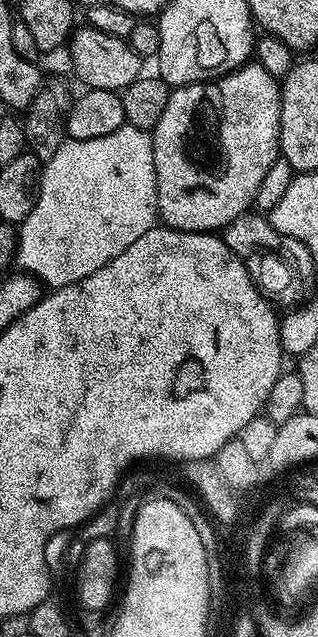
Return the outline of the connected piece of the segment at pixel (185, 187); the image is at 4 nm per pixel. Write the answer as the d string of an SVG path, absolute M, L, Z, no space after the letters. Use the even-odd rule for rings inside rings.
M248 63L239 66L232 73L224 73L222 77L198 81L195 85L181 85L170 90L168 102L165 109L157 121L151 142L153 143L153 159L155 160L155 178L157 187L155 188L155 204L157 206L157 217L160 222L168 229L180 229L182 233L215 233L237 215L248 212L254 206L257 187L261 187L261 178L267 174L269 167L273 167L275 161L280 160L279 151L279 124L281 123L281 85L265 67L258 63Z

